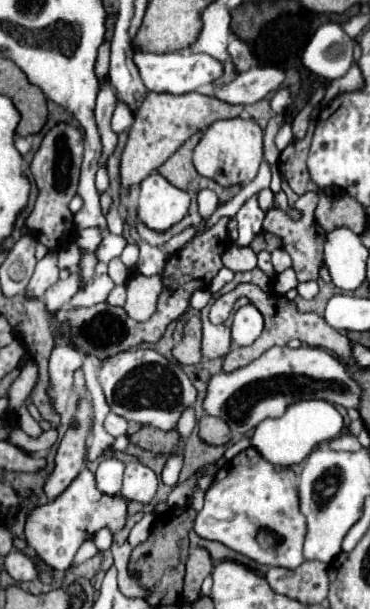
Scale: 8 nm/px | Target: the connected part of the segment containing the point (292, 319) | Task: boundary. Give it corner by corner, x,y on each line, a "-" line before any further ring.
249,285
249,301
257,305
257,309
263,313
265,317
265,329
261,333
261,337
249,345
249,347
239,347
239,349
231,349
229,355
223,361
223,371
231,373
239,367
249,365
251,361
255,361
257,357
261,357
267,349
275,347
275,345
287,345
291,339
299,339
305,345
313,345
313,347
323,347
330,353
335,353
337,357
341,357
347,365
353,365
349,359
349,339
345,335
341,335
339,331
331,329
327,323
321,323
323,319
315,313
299,313
295,303
289,303
285,297
279,297
275,293
263,293
257,285

